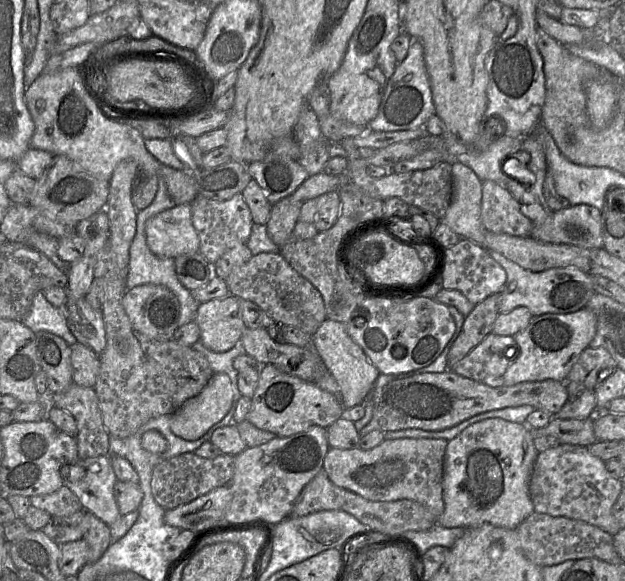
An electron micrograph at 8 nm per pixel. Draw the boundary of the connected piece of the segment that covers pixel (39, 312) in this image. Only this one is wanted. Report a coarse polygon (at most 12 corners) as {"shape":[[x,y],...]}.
{"shape":[[37,293],[22,323],[34,333],[47,331],[70,346],[78,343],[63,309]]}

